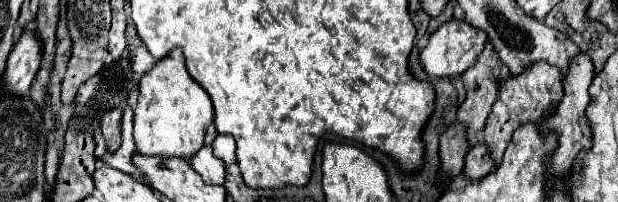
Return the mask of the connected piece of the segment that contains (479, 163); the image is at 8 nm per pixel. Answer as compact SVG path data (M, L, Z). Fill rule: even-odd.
M479 142L473 148L469 148L469 152L465 156L465 170L463 170L469 180L477 180L477 178L485 176L487 172L491 172L493 168L495 168L495 162L491 158L487 144Z

